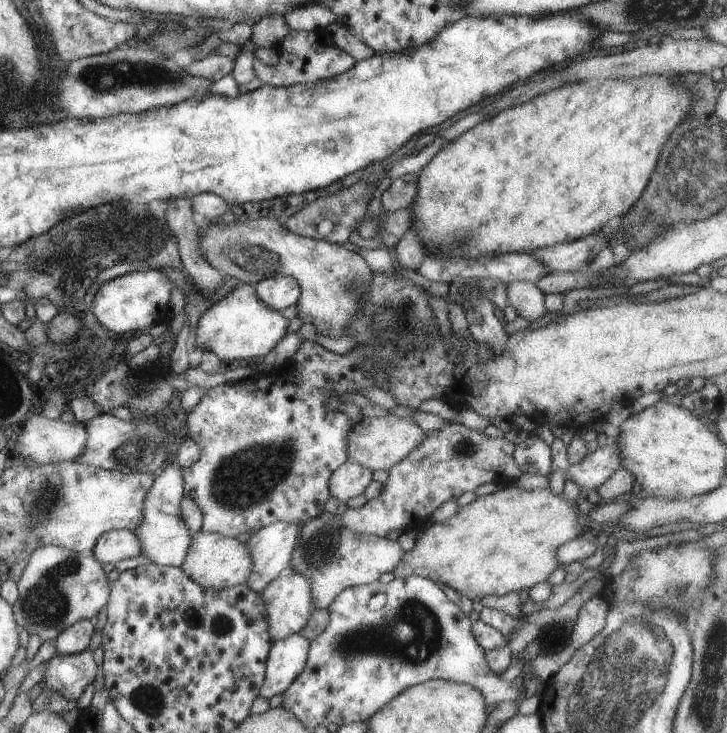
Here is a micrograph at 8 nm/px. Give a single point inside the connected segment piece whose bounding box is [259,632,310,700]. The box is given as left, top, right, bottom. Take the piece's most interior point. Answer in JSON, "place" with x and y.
{"place":[287,657]}

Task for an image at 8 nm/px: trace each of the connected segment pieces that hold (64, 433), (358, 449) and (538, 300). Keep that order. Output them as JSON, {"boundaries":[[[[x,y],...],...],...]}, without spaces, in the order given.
{"boundaries":[[[[31,414],[23,422],[21,432],[16,435],[13,449],[10,449],[10,457],[15,459],[31,460],[37,464],[57,464],[61,461],[73,461],[83,450],[87,440],[84,423],[79,421],[62,422],[60,419],[45,418],[43,415]]],[[[369,412],[349,430],[345,446],[346,460],[353,461],[367,470],[387,470],[389,466],[397,464],[405,454],[409,454],[423,440],[423,436],[425,432],[417,424],[413,424],[411,419],[395,415],[378,417]]],[[[511,281],[506,284],[508,304],[516,312],[516,316],[531,323],[540,320],[547,313],[543,306],[543,293],[531,282]]]]}

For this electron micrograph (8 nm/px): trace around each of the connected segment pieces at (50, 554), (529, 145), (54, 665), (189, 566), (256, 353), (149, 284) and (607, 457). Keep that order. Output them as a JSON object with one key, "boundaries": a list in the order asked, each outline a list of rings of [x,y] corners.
{"boundaries":[[[[54,545],[37,547],[16,583],[19,596],[11,606],[17,627],[46,641],[54,640],[77,620],[91,619],[107,603],[110,584],[106,575],[92,553],[75,553]]],[[[643,74],[639,78],[629,78],[629,80],[617,80],[617,78],[615,80],[583,79],[583,82],[559,86],[555,90],[541,94],[541,96],[535,96],[533,100],[527,100],[523,104],[503,109],[495,116],[485,118],[470,130],[447,142],[419,170],[417,194],[413,196],[411,204],[407,206],[413,216],[409,230],[415,230],[415,236],[419,238],[419,244],[423,246],[423,250],[421,250],[423,256],[434,254],[441,260],[447,260],[447,258],[467,258],[467,260],[471,258],[473,260],[479,254],[497,256],[497,254],[530,253],[542,246],[551,246],[587,237],[598,232],[606,224],[622,217],[645,189],[667,138],[691,109],[692,94],[686,84],[677,79],[679,76],[683,76],[683,74]]],[[[89,650],[71,655],[55,654],[45,664],[44,687],[51,688],[61,698],[76,701],[97,674],[97,664]]],[[[198,531],[192,537],[188,554],[179,567],[200,586],[225,589],[245,584],[252,572],[252,561],[246,542],[239,537]]],[[[250,282],[239,283],[199,316],[194,347],[213,352],[224,364],[231,360],[264,357],[286,335],[287,324],[289,320],[283,316],[282,311],[277,312],[257,300]]],[[[159,269],[131,271],[102,283],[92,300],[92,313],[101,326],[117,334],[137,332],[155,325],[171,296],[171,281]]],[[[612,441],[607,442],[603,447],[598,446],[589,454],[587,453],[581,462],[567,466],[562,475],[565,483],[567,480],[571,480],[584,493],[605,482],[617,467],[619,467],[619,444]]]]}

